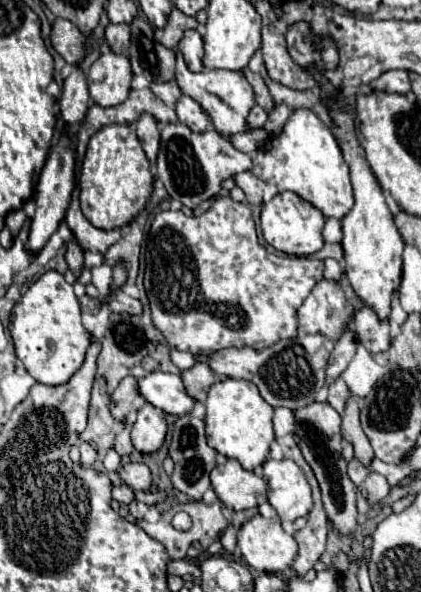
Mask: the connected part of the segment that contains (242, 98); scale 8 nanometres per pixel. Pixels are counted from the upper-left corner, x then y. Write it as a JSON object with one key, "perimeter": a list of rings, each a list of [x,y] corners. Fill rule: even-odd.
{"perimeter":[[[179,48],[175,50],[175,54],[177,54],[177,72],[175,72],[175,76],[177,76],[177,84],[179,84],[181,92],[185,96],[191,96],[195,102],[199,102],[203,106],[203,110],[209,112],[211,122],[217,128],[217,132],[221,132],[225,138],[231,136],[231,134],[247,132],[249,128],[245,124],[245,118],[247,118],[251,106],[255,104],[255,94],[253,94],[253,88],[247,82],[245,74],[241,70],[239,72],[229,72],[229,70],[203,70],[203,72],[195,74],[195,72],[191,72],[185,66]]]}

